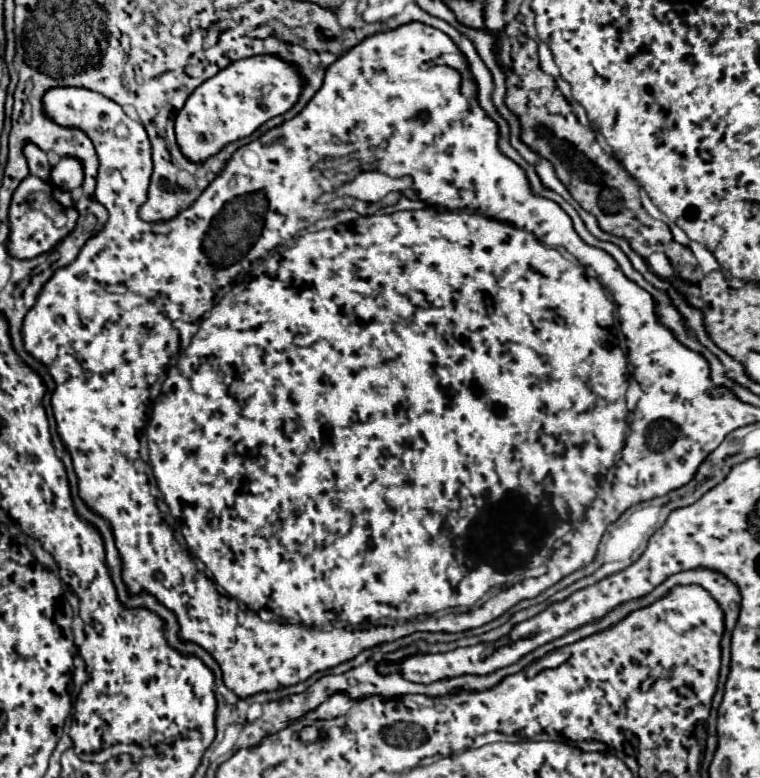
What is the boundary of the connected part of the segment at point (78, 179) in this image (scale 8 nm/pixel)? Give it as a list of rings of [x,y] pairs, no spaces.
[[[63,156],[53,168],[51,180],[65,190],[77,188],[77,184],[83,184],[83,162],[73,156]]]

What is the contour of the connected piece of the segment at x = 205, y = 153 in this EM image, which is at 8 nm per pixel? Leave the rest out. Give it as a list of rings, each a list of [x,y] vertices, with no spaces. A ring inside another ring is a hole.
[[[277,54],[249,56],[229,64],[217,76],[203,82],[177,114],[175,134],[183,154],[193,162],[203,162],[211,154],[217,154],[227,142],[253,134],[269,118],[291,110],[299,100],[303,86],[305,78],[301,76],[299,66]]]

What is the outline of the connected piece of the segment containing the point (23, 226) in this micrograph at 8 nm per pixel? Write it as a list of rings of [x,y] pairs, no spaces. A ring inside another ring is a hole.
[[[27,176],[19,188],[15,190],[13,194],[13,202],[11,202],[11,210],[9,210],[9,226],[11,226],[11,234],[9,234],[9,242],[7,242],[7,250],[11,256],[17,256],[21,260],[25,258],[35,258],[35,256],[41,256],[49,250],[53,250],[65,236],[69,236],[71,230],[63,228],[63,230],[57,230],[51,222],[51,218],[43,212],[43,210],[31,210],[29,206],[25,206],[25,198],[29,196],[29,192],[45,192],[49,194],[51,192],[51,186],[35,176]]]

